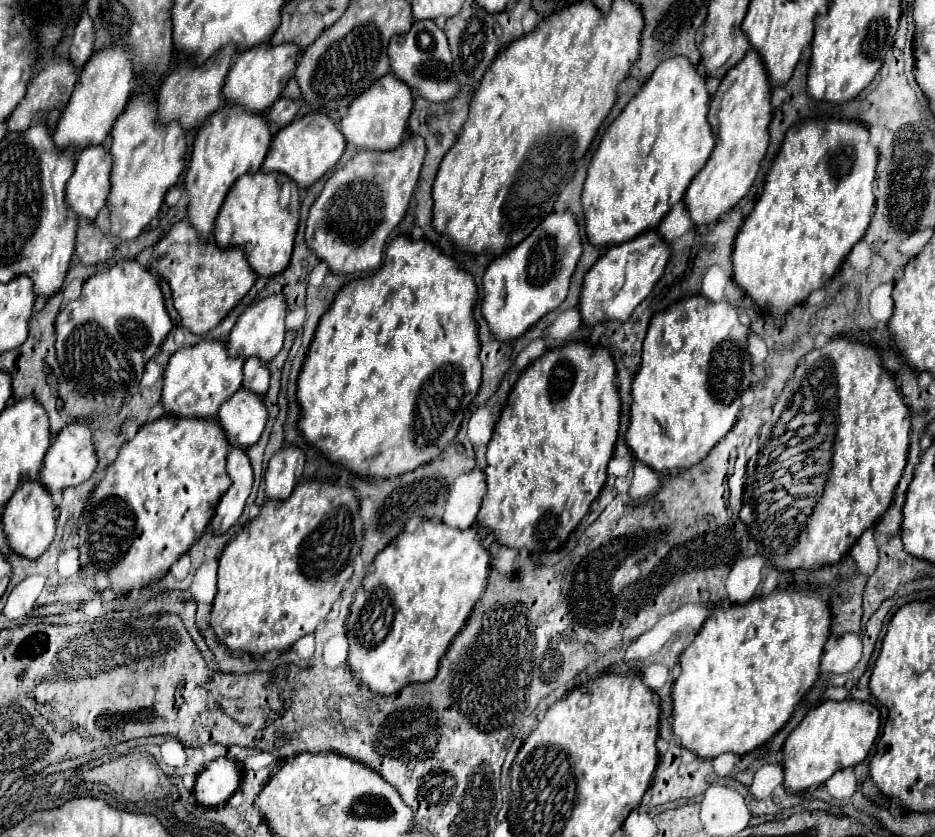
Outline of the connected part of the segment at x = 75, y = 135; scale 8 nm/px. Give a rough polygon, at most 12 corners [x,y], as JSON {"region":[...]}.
{"region":[[122,46],[82,68],[52,134],[56,148],[102,144],[132,94]]}

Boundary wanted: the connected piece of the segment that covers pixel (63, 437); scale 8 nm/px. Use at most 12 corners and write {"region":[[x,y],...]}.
{"region":[[68,424],[46,452],[40,484],[54,494],[96,470],[92,432]]}

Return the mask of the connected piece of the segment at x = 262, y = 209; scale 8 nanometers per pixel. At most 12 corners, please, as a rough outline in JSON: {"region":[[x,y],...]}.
{"region":[[280,172],[244,174],[214,226],[258,276],[284,272],[300,220]]}

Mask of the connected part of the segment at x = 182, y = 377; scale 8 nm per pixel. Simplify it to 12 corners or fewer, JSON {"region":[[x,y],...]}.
{"region":[[204,340],[172,354],[162,406],[216,418],[242,386],[242,358]]}

